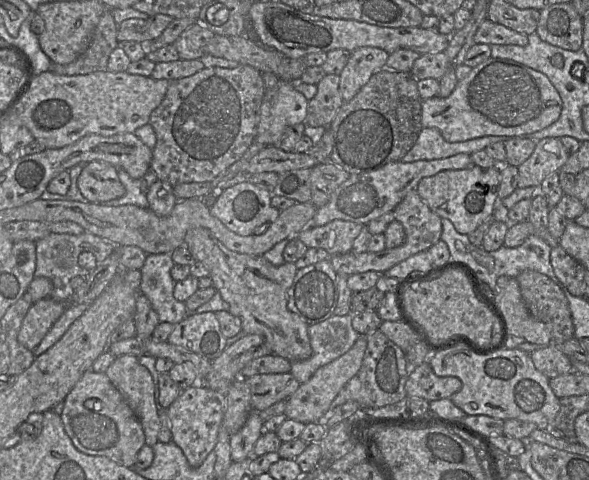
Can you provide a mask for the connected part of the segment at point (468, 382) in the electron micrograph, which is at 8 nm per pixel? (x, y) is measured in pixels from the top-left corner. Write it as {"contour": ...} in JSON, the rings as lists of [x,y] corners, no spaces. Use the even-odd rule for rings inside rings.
{"contour":[[[463,344],[430,354],[428,362],[437,376],[457,377],[462,388],[450,399],[466,415],[487,415],[493,418],[507,420],[518,419],[534,423],[538,429],[545,429],[555,418],[560,409],[560,399],[554,394],[549,385],[549,378],[536,369],[530,353],[514,348],[502,349],[487,355],[478,355]]]}

